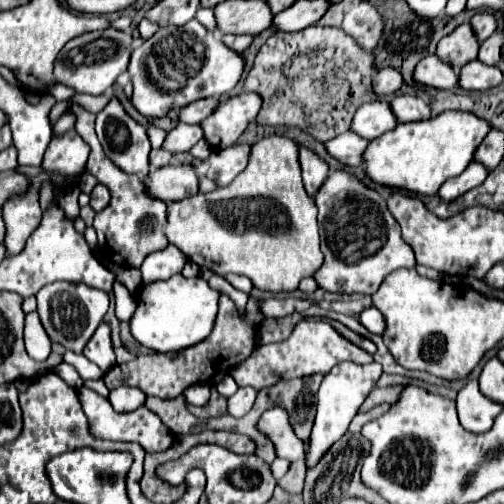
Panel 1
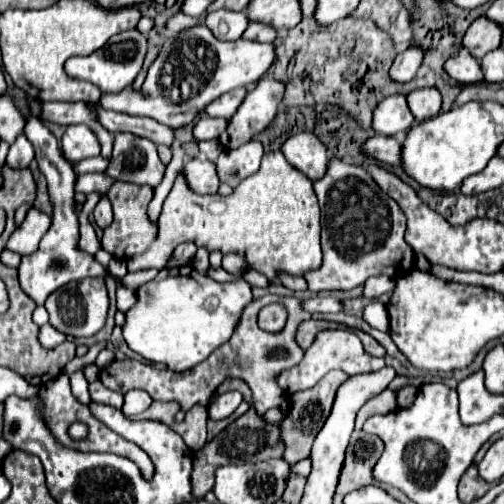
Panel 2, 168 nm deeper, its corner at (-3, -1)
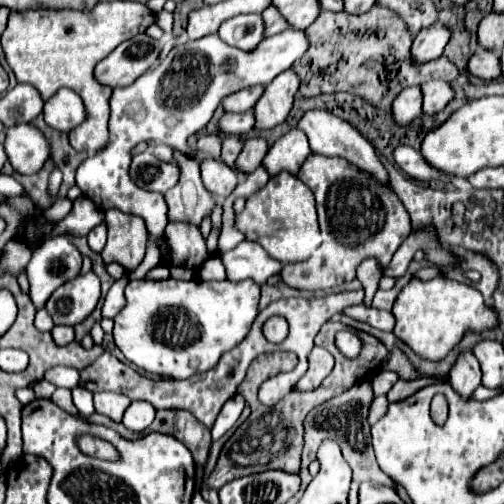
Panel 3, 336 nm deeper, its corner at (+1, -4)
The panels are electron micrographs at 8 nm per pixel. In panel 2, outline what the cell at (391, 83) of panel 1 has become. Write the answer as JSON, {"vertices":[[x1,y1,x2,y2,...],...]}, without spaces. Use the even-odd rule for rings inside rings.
{"vertices":[[411,45,403,53,399,53,397,59,393,61,393,65,391,65,391,77,395,81,401,81,401,83,411,81,415,77,417,69,423,63,423,57,425,57,425,49,419,47,419,45]]}

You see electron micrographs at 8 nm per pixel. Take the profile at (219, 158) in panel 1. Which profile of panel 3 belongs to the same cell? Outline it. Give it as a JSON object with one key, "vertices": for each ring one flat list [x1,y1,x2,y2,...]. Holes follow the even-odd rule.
{"vertices":[[249,138,249,140,245,140,243,150,237,156,233,168,237,172,251,174,261,164,261,160,265,158,265,154,267,154,267,142,263,138]]}

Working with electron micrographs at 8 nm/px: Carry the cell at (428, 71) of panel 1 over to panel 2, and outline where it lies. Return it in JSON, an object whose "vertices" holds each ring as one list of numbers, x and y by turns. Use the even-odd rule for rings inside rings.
{"vertices":[[463,49,459,55,447,59,445,71,447,71,449,77,453,77,453,79,457,79,459,83,465,83,465,85,483,81,481,63,467,49]]}

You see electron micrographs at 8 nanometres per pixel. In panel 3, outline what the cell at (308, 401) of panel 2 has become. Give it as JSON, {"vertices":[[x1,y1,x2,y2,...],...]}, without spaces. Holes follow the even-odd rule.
{"vertices":[[361,380,357,382,353,388,345,390,341,396,335,396,333,400,327,400,325,404,313,408,313,412,309,412,309,416,303,422,305,428,305,436,303,436,303,454,301,454,301,476,303,476,303,486,309,484,309,476,307,476,307,466,309,462,315,460,315,450,321,442,321,438,333,438,339,442,343,456,347,460,347,464,351,466,353,472,357,472,357,476,369,476,369,480,377,482,377,484,385,484,391,486,393,482,389,480,389,476,385,476,381,472,381,468,375,462,375,454,373,454,373,446,371,446,371,434,369,434,369,424,365,422,367,416,367,408,373,400,373,392,371,392,371,382,369,380]]}

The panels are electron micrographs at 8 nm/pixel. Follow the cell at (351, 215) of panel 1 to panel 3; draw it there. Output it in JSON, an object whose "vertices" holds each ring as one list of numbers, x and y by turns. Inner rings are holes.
{"vertices":[[311,154,297,176,315,194,323,242,313,258,285,264,281,280,291,288,317,292,315,288,331,290,353,282,357,278,357,266,367,258,375,258,381,268,387,268,395,250,411,232,409,214,397,194,391,188,381,186,367,172,349,166,349,162,345,164,341,158,321,154]]}

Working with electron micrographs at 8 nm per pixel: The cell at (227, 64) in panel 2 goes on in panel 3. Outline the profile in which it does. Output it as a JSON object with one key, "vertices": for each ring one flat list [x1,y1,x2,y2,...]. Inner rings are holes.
{"vertices":[[293,28,265,38,257,48,253,48,253,52,241,52,241,48,223,44,217,34,175,44,157,68,139,76,139,80,131,86,113,90,109,100,111,142,97,154,89,156,77,168,77,186,101,210,117,208,121,212,141,216,147,224,149,234,153,238,165,240,163,232,167,226,167,206,163,194,145,192,131,182,129,150,145,140,161,140,167,146,191,152,187,148,187,138,199,132,211,120,213,112,227,94,257,84,269,84,277,74,289,70,291,64,305,54,307,46,309,42,305,38,305,32]]}

